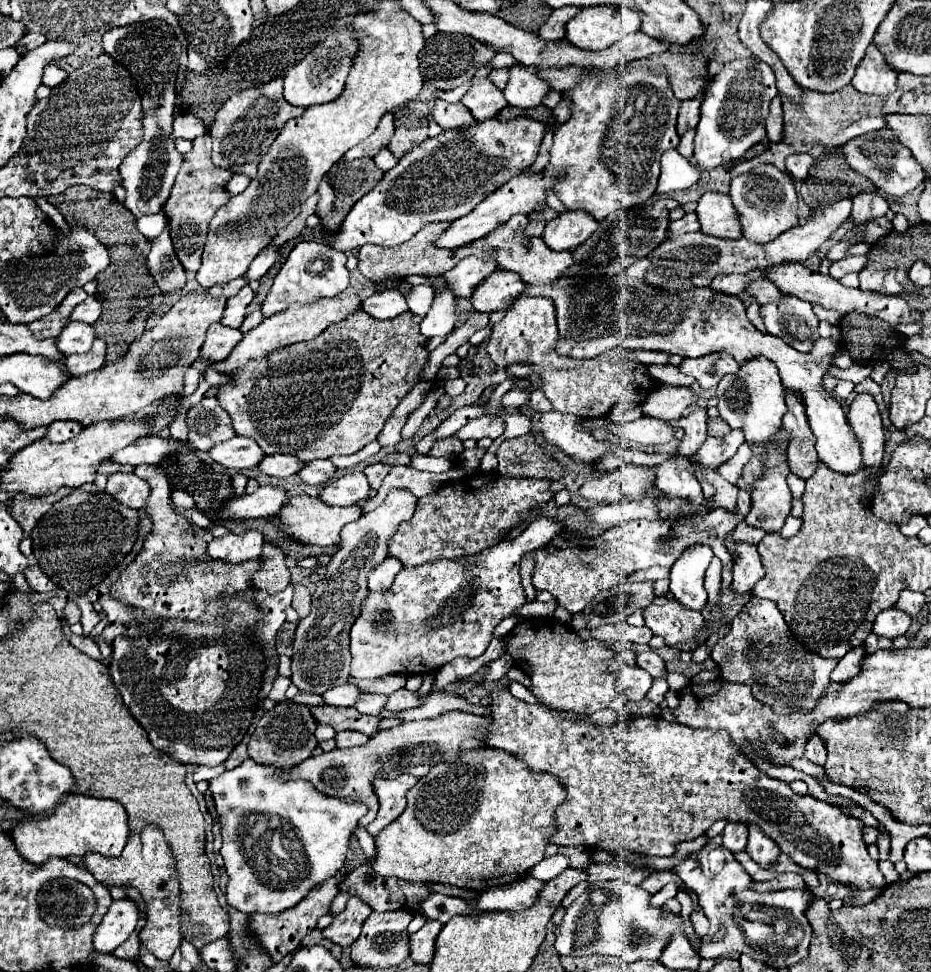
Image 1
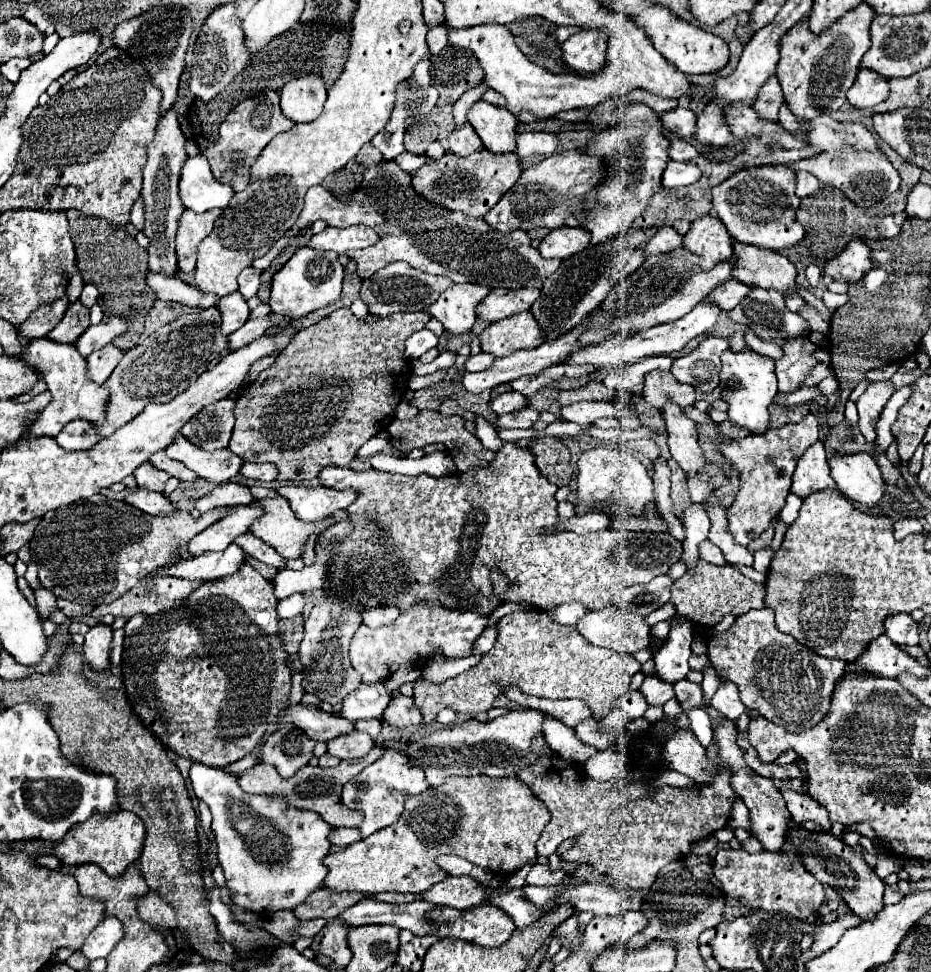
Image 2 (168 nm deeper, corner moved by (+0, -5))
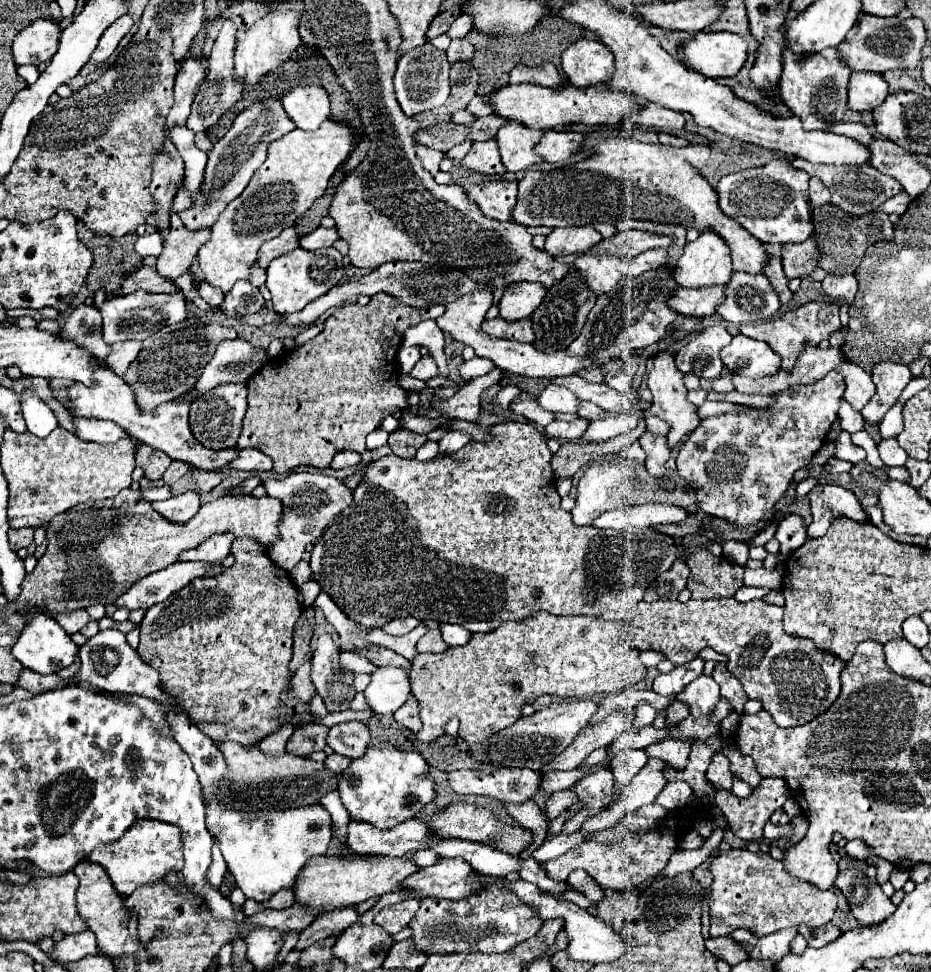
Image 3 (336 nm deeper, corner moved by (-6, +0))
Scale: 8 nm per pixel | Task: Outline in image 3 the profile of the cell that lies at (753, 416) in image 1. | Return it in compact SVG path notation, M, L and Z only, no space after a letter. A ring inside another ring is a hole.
M735 334L733 342L721 350L723 364L743 378L775 376L781 368L781 356L765 342L757 342L745 334Z

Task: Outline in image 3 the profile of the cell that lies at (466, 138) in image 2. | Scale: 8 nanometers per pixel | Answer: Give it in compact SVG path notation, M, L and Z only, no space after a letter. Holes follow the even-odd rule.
M495 140L473 142L469 154L461 160L461 166L477 174L505 174L505 166L501 162Z

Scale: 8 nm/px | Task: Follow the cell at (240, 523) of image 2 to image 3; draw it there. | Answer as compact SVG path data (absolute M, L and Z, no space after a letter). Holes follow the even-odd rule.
M223 532L223 534L215 534L209 536L209 540L205 540L201 546L183 552L183 556L179 560L203 560L203 562L221 562L229 550L231 550L231 542L233 542L233 534L231 532Z

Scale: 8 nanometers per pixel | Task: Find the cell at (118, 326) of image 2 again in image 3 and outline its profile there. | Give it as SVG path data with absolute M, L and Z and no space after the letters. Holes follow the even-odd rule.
M137 290L127 296L115 296L113 300L105 300L99 308L103 316L103 340L105 344L123 342L123 340L145 340L163 326L171 326L183 318L187 318L185 298L181 294L169 296L169 294L151 294Z

